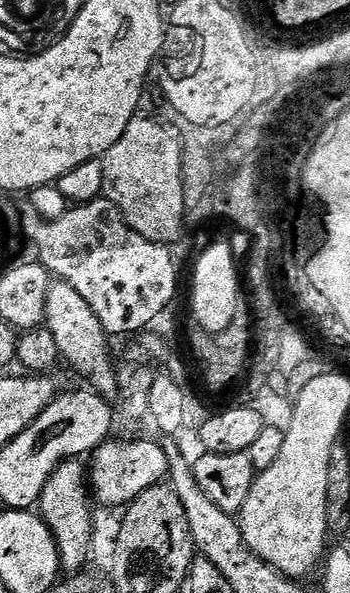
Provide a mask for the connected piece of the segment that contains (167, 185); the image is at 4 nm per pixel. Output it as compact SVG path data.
M135 116L124 136L106 151L106 184L110 201L121 205L133 230L153 242L171 244L186 226L182 138L173 121L161 122L154 117L158 116Z

